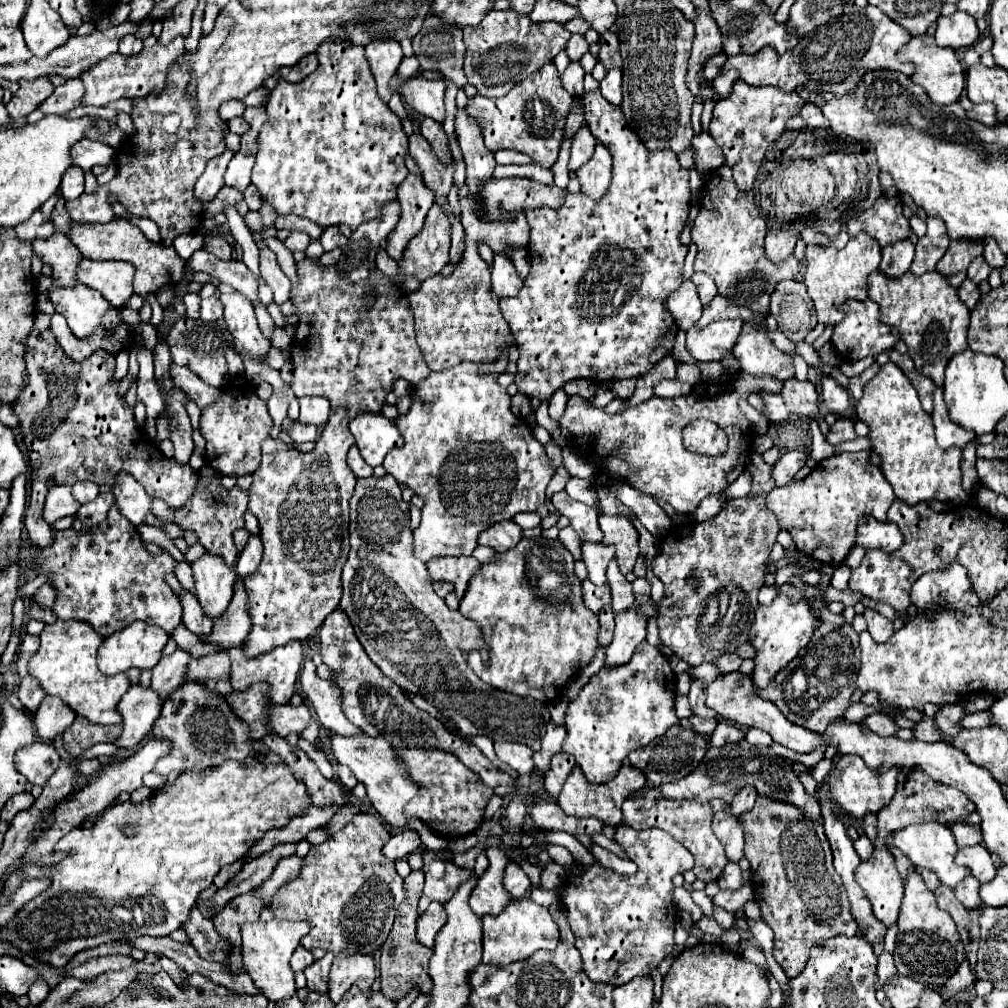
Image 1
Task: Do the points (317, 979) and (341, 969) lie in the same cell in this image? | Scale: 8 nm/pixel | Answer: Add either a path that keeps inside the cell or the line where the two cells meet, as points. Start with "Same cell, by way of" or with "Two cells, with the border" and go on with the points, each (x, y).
Two cells, with the border (328, 994), (328, 979), (333, 960), (335, 959), (335, 954)

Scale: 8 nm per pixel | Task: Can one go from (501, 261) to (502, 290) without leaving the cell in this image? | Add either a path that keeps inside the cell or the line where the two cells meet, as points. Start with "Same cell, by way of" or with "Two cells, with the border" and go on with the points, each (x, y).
Same cell, by way of (499, 276)

